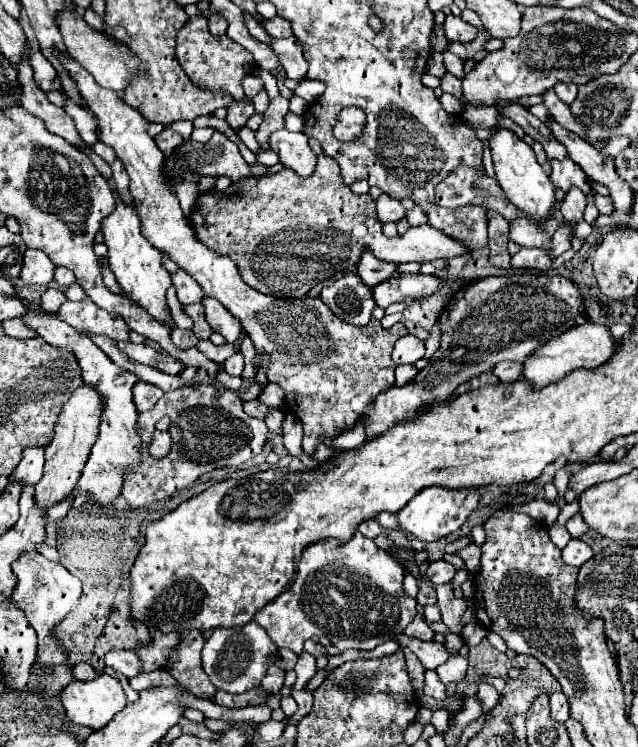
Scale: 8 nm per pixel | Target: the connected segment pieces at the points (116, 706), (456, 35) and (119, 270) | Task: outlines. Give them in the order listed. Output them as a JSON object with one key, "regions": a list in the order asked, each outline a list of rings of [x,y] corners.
{"regions":[[[[99,675],[93,681],[71,681],[63,689],[61,701],[67,717],[89,729],[103,727],[127,705],[121,683],[111,675]]],[[[447,15],[445,21],[445,37],[449,41],[459,41],[459,43],[469,43],[473,41],[477,35],[477,29],[469,23],[465,23],[461,17],[455,15]]],[[[117,199],[117,207],[103,221],[101,231],[105,235],[105,245],[109,249],[107,261],[109,261],[109,267],[111,267],[113,275],[119,283],[121,295],[131,299],[135,305],[143,307],[155,321],[175,329],[175,321],[173,321],[173,317],[169,313],[169,307],[167,307],[167,301],[165,301],[165,293],[171,287],[171,273],[167,269],[163,269],[163,265],[161,265],[163,253],[159,249],[155,249],[143,237],[141,221],[139,221],[139,215],[137,215],[135,207],[129,207],[121,199]]]]}

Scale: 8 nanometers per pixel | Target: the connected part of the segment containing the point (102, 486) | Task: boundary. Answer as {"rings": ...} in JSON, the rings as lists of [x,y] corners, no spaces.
{"rings":[[[29,311],[25,317],[27,327],[37,331],[49,345],[71,351],[81,367],[81,379],[83,383],[91,383],[103,399],[107,399],[107,407],[101,411],[101,431],[99,439],[95,441],[95,447],[91,449],[91,455],[87,459],[87,467],[83,469],[83,475],[79,479],[79,489],[89,491],[91,497],[99,503],[111,503],[121,495],[123,481],[125,481],[125,469],[127,467],[137,467],[139,465],[139,437],[137,437],[137,407],[133,403],[133,385],[139,381],[137,375],[117,367],[87,335],[77,333],[71,325],[67,325],[61,319],[55,319],[53,315],[37,315]]]}

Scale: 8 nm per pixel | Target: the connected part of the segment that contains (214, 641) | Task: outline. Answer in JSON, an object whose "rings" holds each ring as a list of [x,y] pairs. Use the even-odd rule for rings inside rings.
{"rings":[[[253,621],[245,627],[233,629],[215,629],[203,645],[203,671],[209,675],[211,683],[217,689],[227,693],[245,693],[261,685],[267,669],[275,663],[277,649],[267,637],[267,633]]]}

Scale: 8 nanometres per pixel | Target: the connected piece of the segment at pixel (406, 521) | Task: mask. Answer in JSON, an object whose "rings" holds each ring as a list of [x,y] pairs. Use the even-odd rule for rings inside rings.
{"rings":[[[427,487],[423,491],[419,491],[419,495],[415,495],[415,499],[411,499],[411,503],[407,503],[403,507],[403,511],[397,513],[397,521],[399,521],[399,529],[403,533],[411,533],[417,539],[431,543],[437,539],[443,539],[455,531],[459,531],[459,527],[467,521],[469,513],[479,505],[479,489],[443,489],[443,487]]]}

